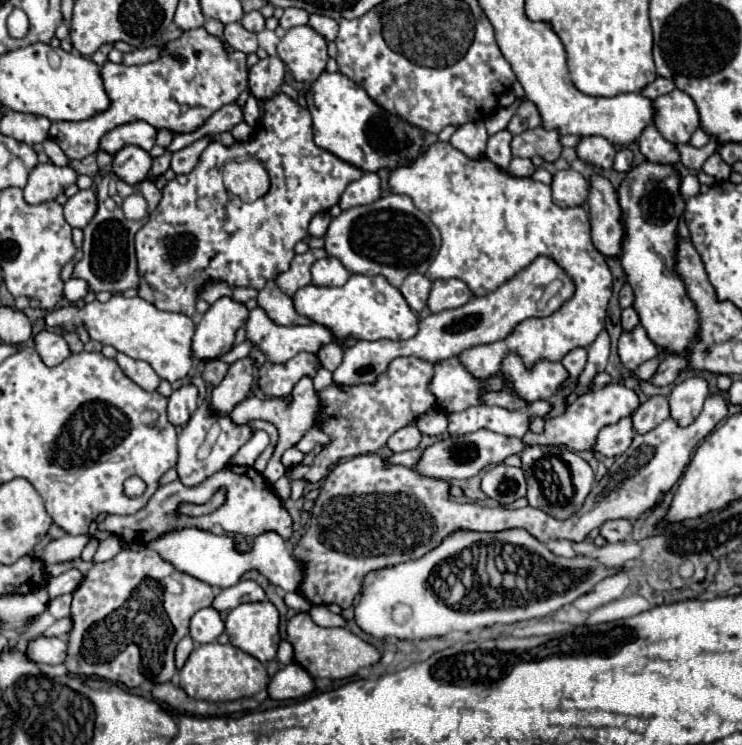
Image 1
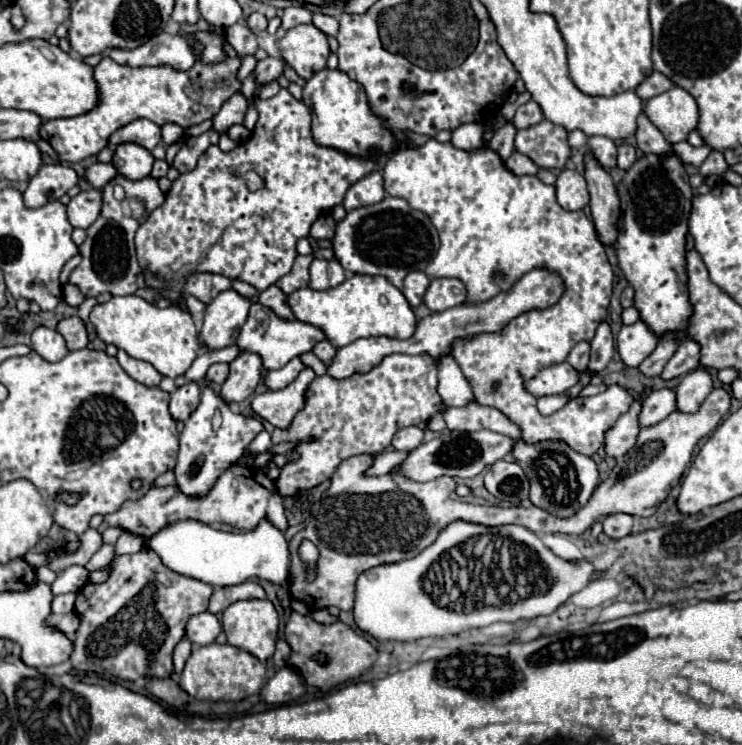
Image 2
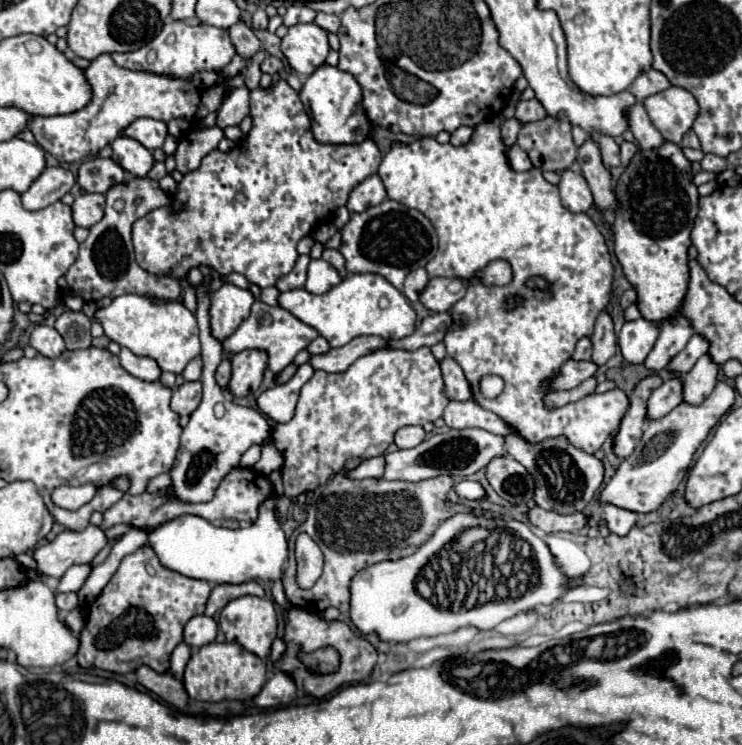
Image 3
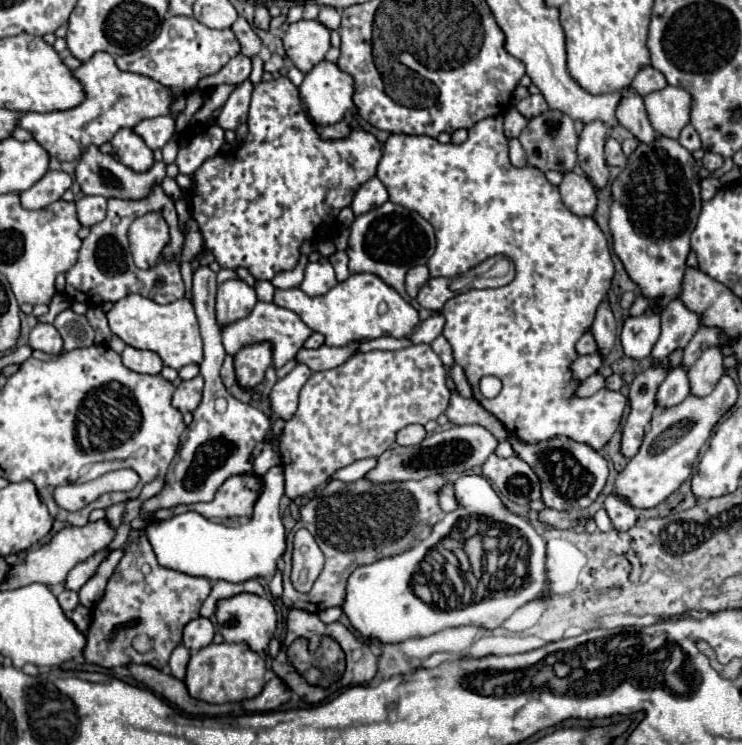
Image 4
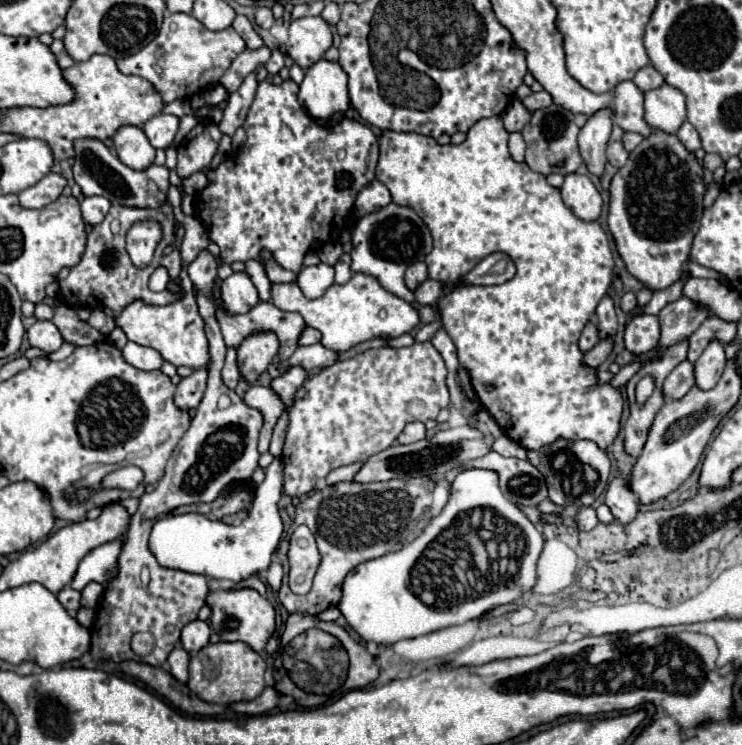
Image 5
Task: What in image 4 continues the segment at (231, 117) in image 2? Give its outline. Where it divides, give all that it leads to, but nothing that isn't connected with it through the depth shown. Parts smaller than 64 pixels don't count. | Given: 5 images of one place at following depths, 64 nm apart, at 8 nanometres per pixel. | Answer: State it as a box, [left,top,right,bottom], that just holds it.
[218,80,254,130]

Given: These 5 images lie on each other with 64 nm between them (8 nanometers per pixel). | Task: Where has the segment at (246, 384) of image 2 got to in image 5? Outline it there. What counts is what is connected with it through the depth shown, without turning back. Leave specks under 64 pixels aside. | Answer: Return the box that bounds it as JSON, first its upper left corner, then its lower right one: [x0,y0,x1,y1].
[238,332,280,382]

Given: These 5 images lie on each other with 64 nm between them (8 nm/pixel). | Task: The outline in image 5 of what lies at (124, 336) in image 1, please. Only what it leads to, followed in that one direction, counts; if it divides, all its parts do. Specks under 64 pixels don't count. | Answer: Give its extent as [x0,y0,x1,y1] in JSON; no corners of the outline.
[116,268,208,370]

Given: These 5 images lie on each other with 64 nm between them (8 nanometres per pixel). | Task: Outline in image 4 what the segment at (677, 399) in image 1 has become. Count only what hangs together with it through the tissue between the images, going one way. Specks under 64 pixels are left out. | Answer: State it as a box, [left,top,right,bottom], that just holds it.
[688,346,726,396]

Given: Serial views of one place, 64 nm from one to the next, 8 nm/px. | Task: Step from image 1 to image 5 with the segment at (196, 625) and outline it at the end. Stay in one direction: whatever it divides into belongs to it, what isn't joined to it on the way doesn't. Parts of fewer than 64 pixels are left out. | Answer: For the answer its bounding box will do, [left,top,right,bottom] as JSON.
[180,620,210,652]

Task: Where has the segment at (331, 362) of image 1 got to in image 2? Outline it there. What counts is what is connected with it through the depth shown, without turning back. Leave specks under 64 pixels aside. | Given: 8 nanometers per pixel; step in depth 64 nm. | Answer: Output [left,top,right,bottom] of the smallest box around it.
[312,340,336,364]

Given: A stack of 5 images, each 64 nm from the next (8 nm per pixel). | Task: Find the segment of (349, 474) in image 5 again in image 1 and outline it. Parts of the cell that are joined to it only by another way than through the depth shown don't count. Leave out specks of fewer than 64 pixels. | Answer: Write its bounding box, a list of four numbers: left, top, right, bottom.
[384,448,422,468]

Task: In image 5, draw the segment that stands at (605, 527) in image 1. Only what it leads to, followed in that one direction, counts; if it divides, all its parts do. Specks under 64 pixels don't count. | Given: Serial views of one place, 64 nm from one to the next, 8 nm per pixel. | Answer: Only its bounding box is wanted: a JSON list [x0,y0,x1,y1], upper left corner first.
[606,476,638,524]

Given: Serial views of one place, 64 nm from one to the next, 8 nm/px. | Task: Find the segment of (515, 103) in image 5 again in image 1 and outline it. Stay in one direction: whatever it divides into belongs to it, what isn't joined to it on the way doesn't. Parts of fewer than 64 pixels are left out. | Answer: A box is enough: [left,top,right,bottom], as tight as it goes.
[486,130,512,170]

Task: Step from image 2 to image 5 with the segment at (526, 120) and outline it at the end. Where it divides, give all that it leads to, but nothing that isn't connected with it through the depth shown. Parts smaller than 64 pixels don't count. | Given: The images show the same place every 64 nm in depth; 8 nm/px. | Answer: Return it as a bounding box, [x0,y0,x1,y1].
[522,92,552,112]

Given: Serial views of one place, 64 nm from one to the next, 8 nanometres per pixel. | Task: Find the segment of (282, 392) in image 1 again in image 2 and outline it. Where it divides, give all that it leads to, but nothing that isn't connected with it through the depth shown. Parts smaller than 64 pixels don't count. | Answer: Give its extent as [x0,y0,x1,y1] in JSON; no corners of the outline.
[264,358,304,390]

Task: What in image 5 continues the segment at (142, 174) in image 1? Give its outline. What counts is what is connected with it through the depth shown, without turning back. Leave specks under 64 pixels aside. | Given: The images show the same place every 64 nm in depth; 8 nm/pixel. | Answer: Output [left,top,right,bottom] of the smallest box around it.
[114,126,156,170]

